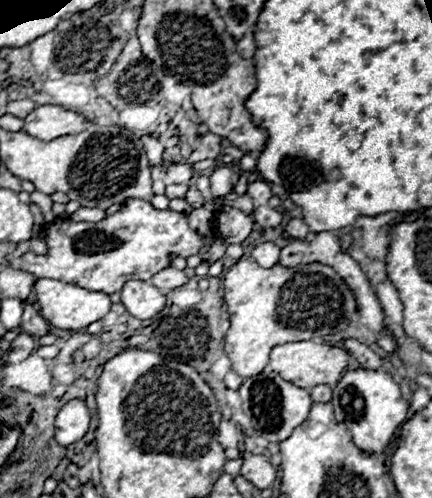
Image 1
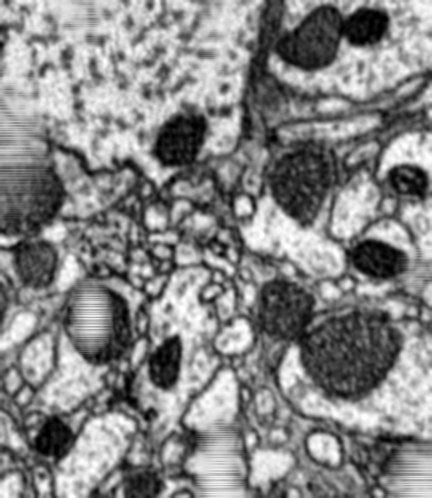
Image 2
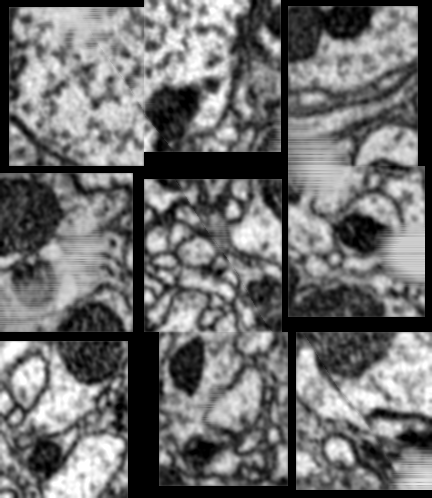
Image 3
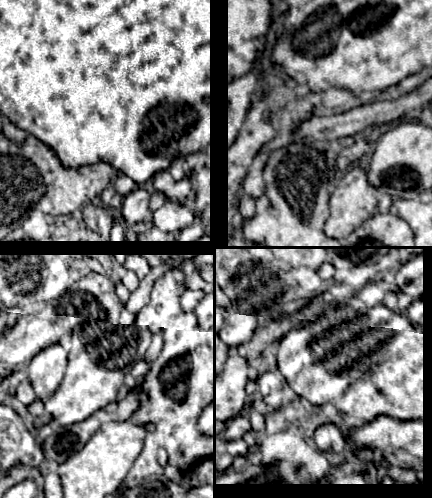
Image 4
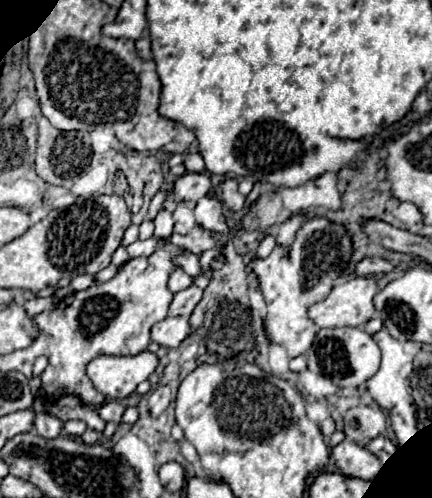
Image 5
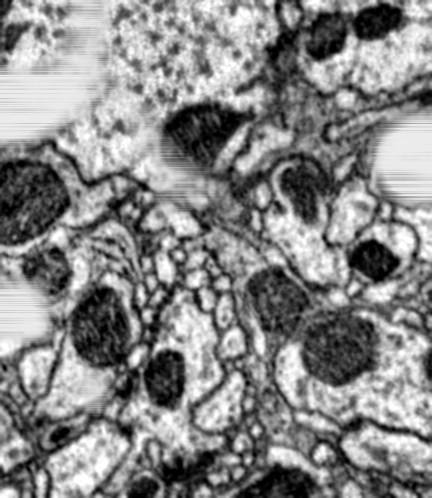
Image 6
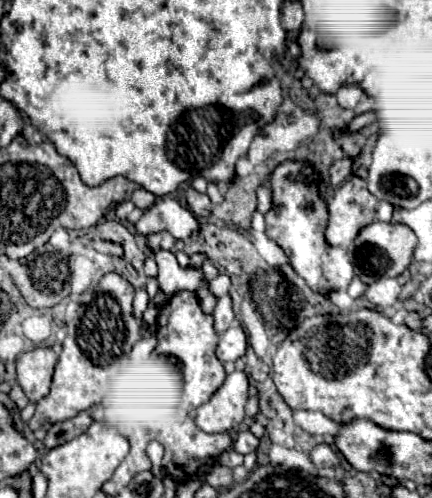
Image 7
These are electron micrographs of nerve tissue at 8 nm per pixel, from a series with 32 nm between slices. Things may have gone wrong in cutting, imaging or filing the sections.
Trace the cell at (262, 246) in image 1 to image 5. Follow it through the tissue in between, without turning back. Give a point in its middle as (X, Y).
(267, 243)

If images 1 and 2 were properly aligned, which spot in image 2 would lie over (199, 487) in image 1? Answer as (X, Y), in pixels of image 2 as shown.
(431, 352)

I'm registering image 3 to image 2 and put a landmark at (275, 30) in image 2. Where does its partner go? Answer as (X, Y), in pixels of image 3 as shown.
(260, 5)

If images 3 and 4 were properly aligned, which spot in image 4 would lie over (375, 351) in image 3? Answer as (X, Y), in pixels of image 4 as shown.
(378, 358)

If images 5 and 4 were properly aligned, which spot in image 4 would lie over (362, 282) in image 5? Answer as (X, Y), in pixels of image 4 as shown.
(347, 178)

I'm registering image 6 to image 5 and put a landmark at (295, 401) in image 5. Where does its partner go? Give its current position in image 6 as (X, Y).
(373, 317)

